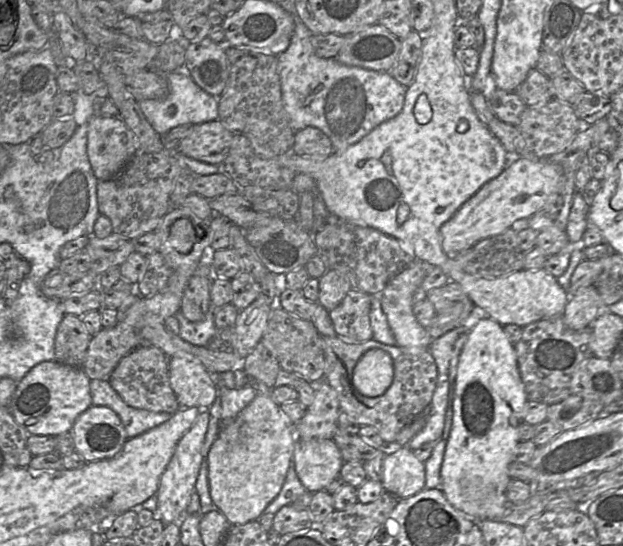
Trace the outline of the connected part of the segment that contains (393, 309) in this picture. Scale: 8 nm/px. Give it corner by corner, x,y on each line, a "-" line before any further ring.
415,260
408,267
396,274
380,293
380,302
387,317
389,327
397,346
406,348
429,349
432,338
428,331
417,321
413,313
412,294
419,287
424,277
436,266
421,260

